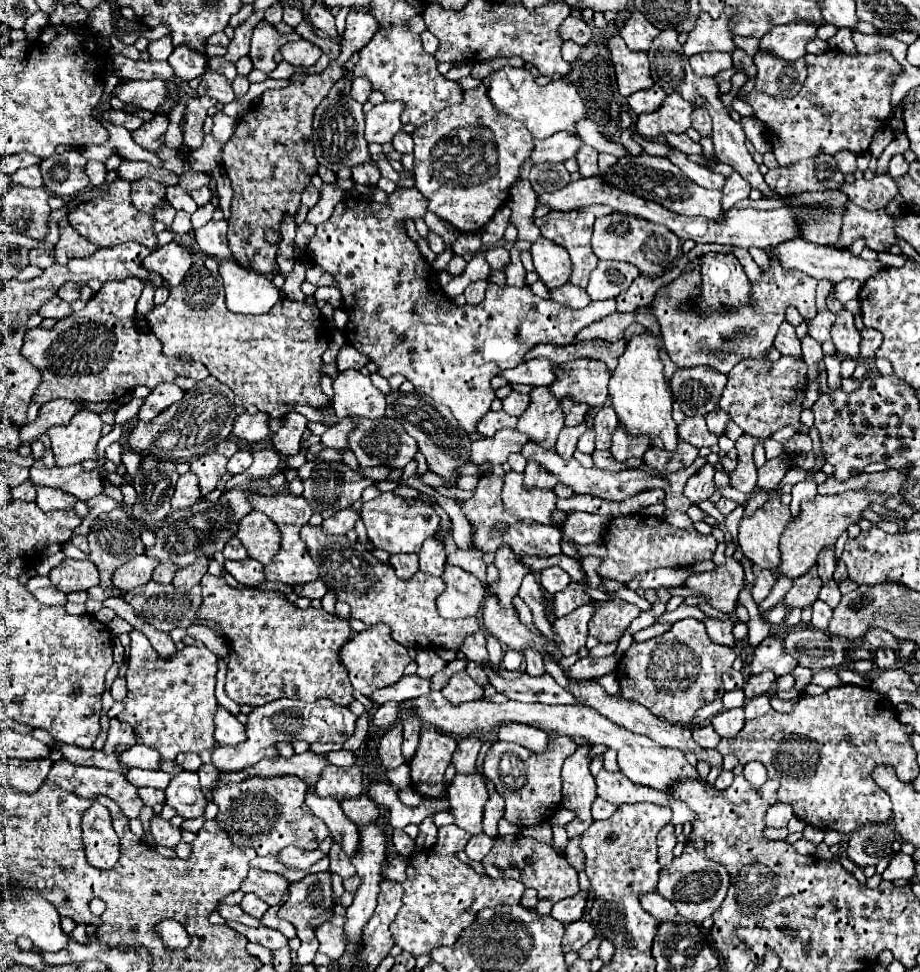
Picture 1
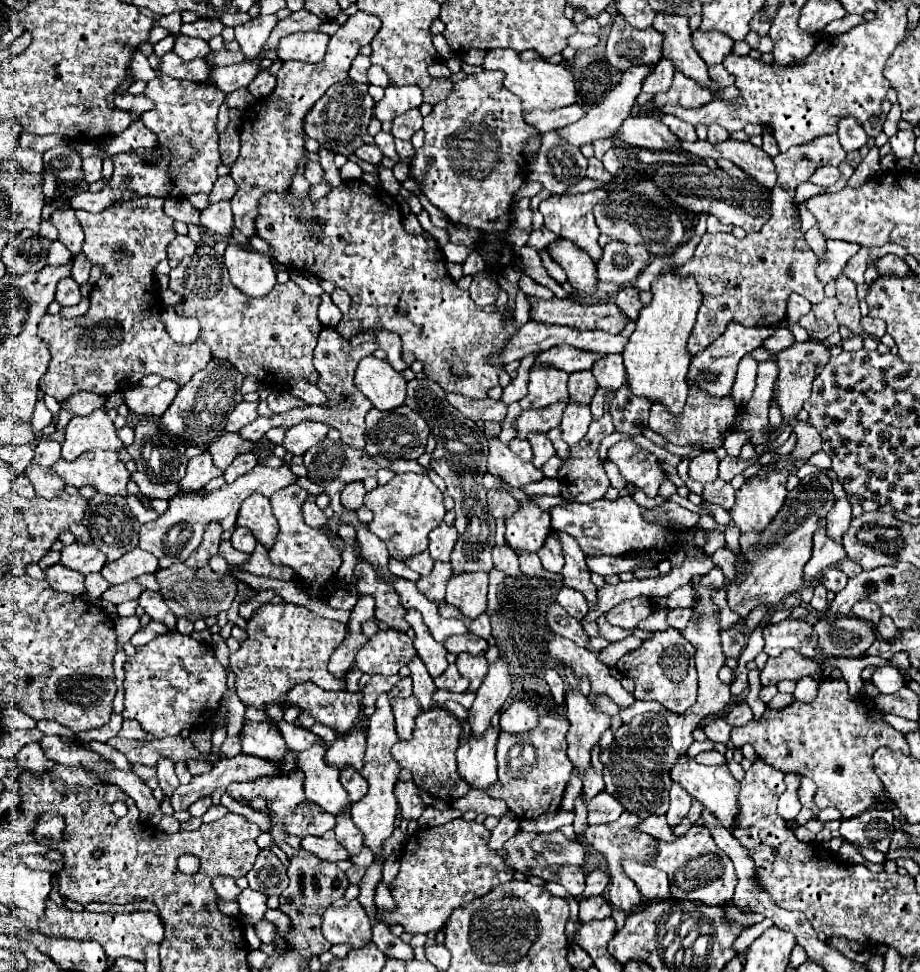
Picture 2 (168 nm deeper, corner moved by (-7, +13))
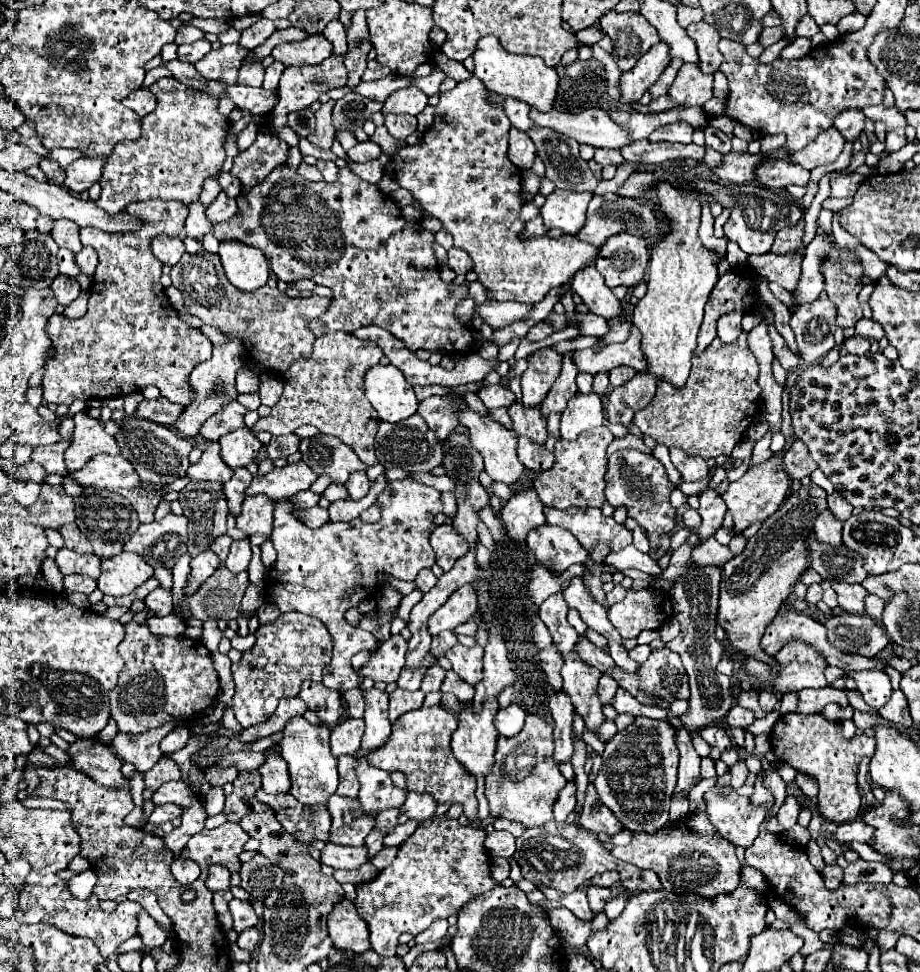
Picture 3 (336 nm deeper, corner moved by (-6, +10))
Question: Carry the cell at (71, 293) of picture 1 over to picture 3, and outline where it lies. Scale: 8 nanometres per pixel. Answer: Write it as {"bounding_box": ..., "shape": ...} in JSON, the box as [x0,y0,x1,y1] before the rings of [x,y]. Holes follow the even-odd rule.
{"bounding_box":[75,249,97,277],"shape":[[[81,249],[77,255],[75,255],[75,263],[79,265],[81,273],[93,277],[95,275],[95,267],[97,267],[97,253],[93,249]]]}

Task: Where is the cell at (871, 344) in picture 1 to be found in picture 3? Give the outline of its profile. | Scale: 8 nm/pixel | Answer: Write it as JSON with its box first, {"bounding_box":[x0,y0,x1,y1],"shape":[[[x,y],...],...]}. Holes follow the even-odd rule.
{"bounding_box":[855,319,885,341],"shape":[[[861,319],[855,325],[855,333],[861,335],[861,337],[867,337],[867,339],[875,339],[875,341],[879,341],[885,335],[885,331],[873,319]]]}

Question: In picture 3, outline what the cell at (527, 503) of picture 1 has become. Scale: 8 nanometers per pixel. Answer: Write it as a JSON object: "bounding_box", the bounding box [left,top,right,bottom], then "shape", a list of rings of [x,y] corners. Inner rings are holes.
{"bounding_box":[461,409,525,485],"shape":[[[473,409],[461,411],[461,425],[465,425],[469,429],[469,437],[471,437],[471,445],[483,455],[485,459],[485,471],[493,481],[501,481],[507,485],[515,485],[519,483],[519,479],[525,473],[525,465],[519,461],[517,453],[515,453],[515,445],[517,445],[517,435],[509,429],[505,429],[503,425],[499,425],[497,421],[493,421],[489,415],[479,415]]]}

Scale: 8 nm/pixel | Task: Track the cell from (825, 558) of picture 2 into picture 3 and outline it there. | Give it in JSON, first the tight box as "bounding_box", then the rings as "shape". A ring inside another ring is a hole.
{"bounding_box":[815,511,841,547],"shape":[[[823,511],[815,523],[817,523],[815,537],[819,543],[827,543],[831,547],[841,545],[841,521],[835,521],[835,517],[831,517],[829,511]]]}

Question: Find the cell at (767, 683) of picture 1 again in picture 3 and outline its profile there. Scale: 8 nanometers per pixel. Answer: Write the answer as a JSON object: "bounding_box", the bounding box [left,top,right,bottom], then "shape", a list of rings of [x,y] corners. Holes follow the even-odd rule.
{"bounding_box":[771,641,827,693],"shape":[[[801,641],[787,643],[773,657],[773,663],[779,665],[779,669],[771,687],[779,693],[799,691],[803,687],[827,687],[827,661],[823,661],[823,657],[819,657],[815,649],[803,645]]]}

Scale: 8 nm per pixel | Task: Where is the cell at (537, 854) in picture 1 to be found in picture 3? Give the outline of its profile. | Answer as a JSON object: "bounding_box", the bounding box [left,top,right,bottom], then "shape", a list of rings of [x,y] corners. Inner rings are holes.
{"bounding_box":[539,885,593,919],"shape":[[[539,885],[539,891],[545,893],[545,897],[549,897],[549,899],[561,901],[579,919],[591,919],[593,917],[591,909],[587,905],[587,891],[585,891],[585,887],[579,887],[579,889],[571,891],[571,893],[561,893],[559,889],[553,889],[549,885],[545,885],[545,887]]]}

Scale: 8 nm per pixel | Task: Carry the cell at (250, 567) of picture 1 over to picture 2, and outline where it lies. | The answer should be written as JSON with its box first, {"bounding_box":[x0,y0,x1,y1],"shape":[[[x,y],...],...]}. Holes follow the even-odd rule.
{"bounding_box":[220,540,248,566],"shape":[[[222,540],[222,544],[220,544],[220,554],[226,558],[228,564],[234,564],[234,566],[238,566],[238,564],[242,564],[242,562],[248,560],[248,554],[238,552],[228,540]]]}

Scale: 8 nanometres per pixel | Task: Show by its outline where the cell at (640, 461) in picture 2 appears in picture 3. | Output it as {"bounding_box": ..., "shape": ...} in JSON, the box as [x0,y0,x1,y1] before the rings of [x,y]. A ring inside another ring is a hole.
{"bounding_box":[605,449,675,547],"shape":[[[623,449],[609,457],[609,467],[605,473],[605,495],[613,507],[625,505],[629,515],[647,531],[649,543],[655,547],[659,535],[669,533],[675,527],[675,507],[669,503],[669,479],[663,465],[653,457],[637,449]]]}

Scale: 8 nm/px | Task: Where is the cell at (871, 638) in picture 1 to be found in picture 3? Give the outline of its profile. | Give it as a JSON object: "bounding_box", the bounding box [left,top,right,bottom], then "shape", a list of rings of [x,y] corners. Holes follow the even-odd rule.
{"bounding_box":[833,583,869,615],"shape":[[[833,583],[839,599],[839,607],[847,613],[865,615],[865,597],[869,595],[863,585],[847,585],[847,583]]]}

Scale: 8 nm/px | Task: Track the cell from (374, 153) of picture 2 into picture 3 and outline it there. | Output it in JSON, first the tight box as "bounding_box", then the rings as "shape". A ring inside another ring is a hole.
{"bounding_box":[347,141,381,163],"shape":[[[365,141],[365,143],[357,143],[353,149],[349,149],[347,155],[355,163],[367,163],[367,161],[379,159],[381,157],[381,149],[373,141]]]}

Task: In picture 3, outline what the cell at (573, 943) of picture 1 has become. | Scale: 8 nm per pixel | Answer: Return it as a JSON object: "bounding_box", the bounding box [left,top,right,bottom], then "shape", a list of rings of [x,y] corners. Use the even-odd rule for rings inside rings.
{"bounding_box":[587,887,611,913],"shape":[[[587,887],[587,897],[589,897],[591,911],[601,913],[605,909],[607,899],[611,899],[611,889],[607,889],[607,887]]]}

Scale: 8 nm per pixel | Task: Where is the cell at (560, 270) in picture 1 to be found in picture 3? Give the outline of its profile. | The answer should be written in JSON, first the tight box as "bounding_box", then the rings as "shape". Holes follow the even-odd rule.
{"bounding_box":[571,267,623,319],"shape":[[[595,267],[579,269],[571,279],[571,289],[583,299],[591,313],[597,313],[605,319],[623,319],[619,299],[611,293]]]}

